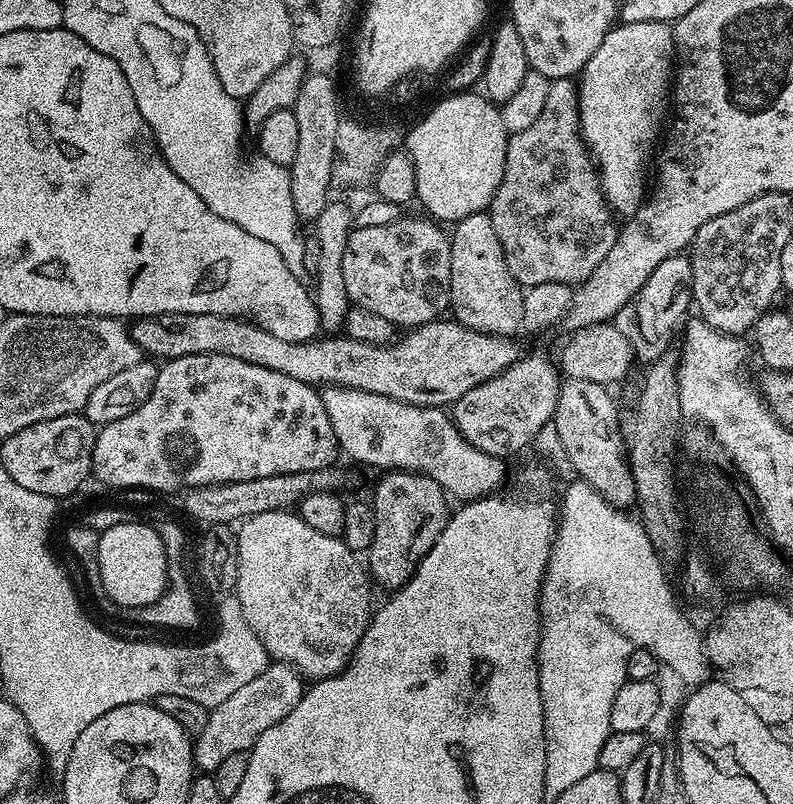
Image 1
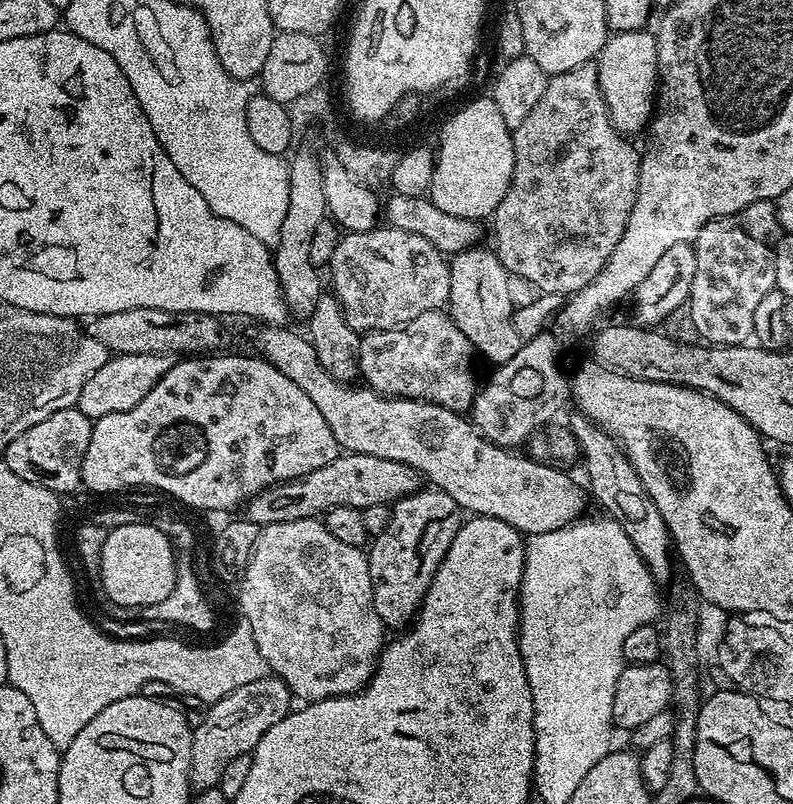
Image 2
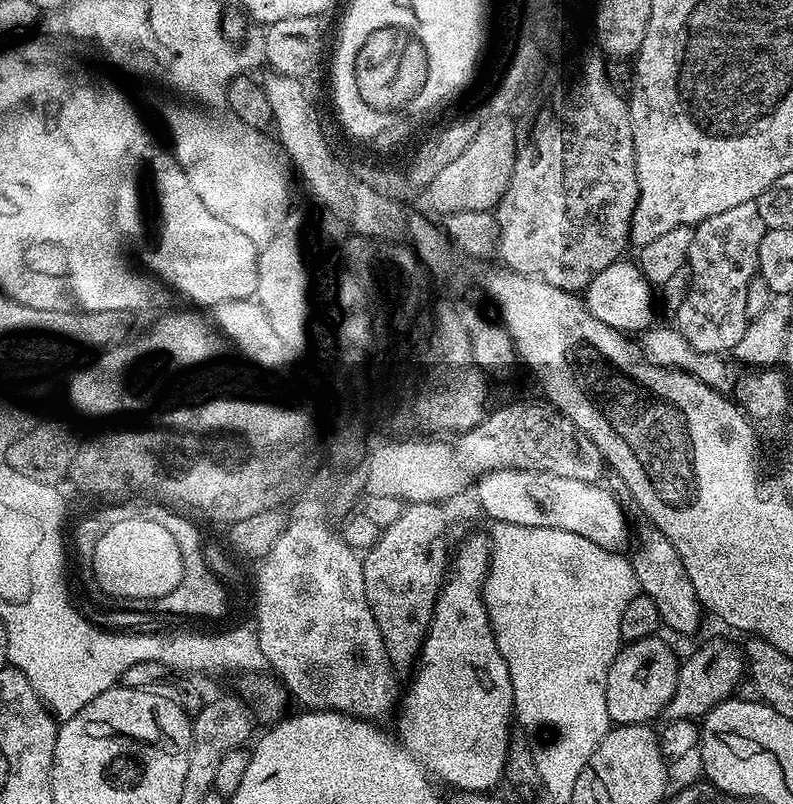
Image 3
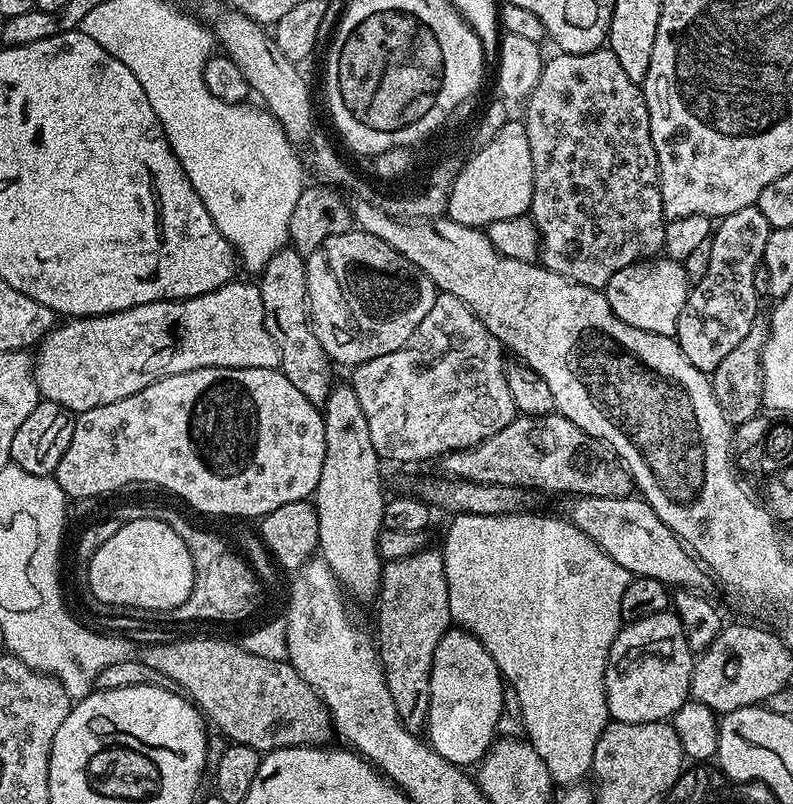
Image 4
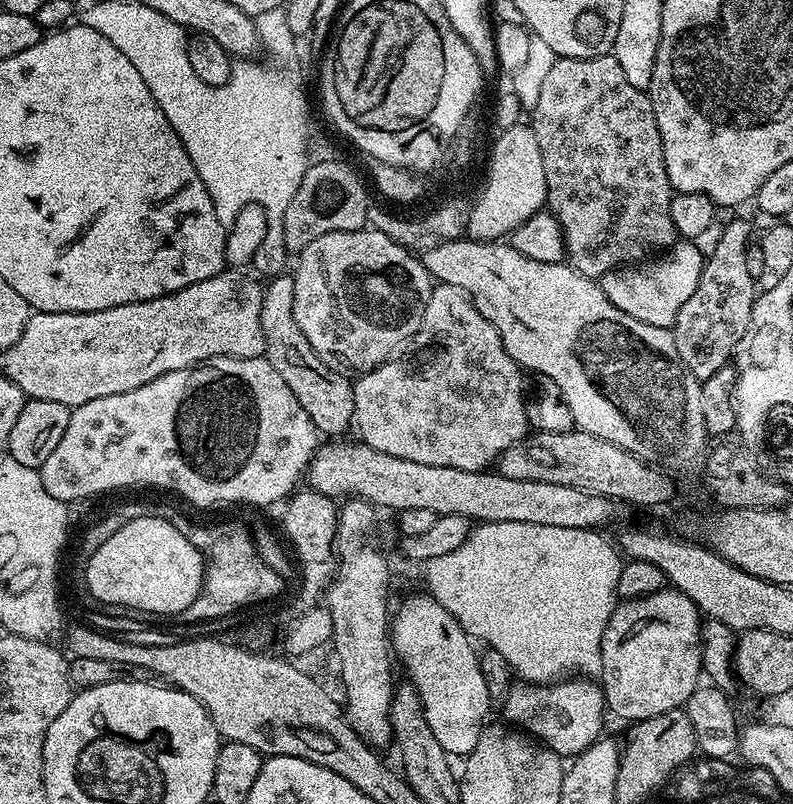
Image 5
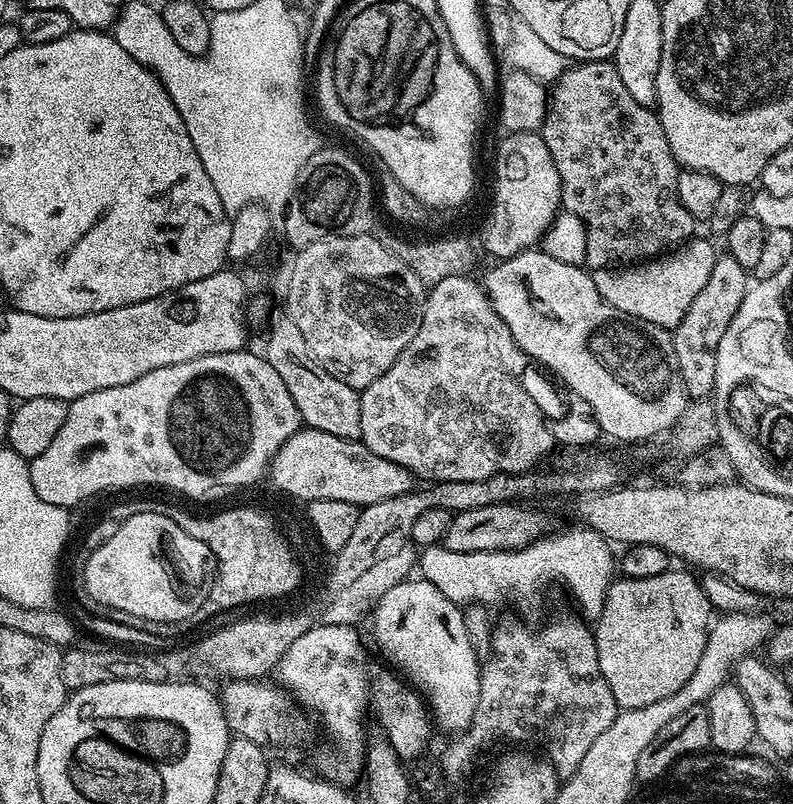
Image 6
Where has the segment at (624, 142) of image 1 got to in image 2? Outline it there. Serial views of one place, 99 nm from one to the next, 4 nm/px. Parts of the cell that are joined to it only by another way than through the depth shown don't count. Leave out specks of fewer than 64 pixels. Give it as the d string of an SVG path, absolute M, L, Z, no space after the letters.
M651 31L612 32L594 61L598 70L598 86L608 107L612 125L619 132L643 133L654 111L658 87L658 46Z

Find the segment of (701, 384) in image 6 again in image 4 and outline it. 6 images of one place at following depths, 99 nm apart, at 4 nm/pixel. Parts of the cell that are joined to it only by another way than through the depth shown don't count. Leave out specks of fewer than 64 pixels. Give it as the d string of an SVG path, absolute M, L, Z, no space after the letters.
M755 204L734 210L715 225L706 274L691 285L674 337L682 354L698 370L711 374L718 369L722 358L742 342L758 317L754 274L762 266L769 231L766 214Z

